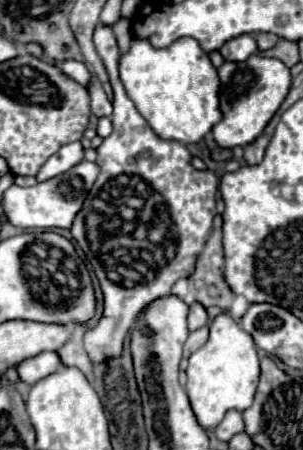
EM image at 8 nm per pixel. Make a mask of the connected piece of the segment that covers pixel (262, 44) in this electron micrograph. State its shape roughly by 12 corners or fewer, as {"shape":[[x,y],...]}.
{"shape":[[258,33],[256,43],[260,51],[274,47],[278,35]]}

